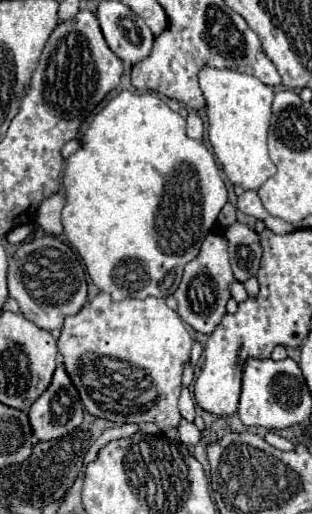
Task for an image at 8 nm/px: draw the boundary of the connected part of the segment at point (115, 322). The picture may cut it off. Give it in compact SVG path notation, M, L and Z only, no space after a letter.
M99 293L93 301L85 303L85 307L77 315L67 317L61 335L57 339L57 347L63 355L65 371L71 377L73 385L77 387L83 407L91 415L115 423L151 421L159 429L177 427L181 419L177 409L177 399L181 393L183 367L191 359L191 345L193 339L185 329L185 323L173 309L167 307L165 299L127 297L115 303L107 293Z

